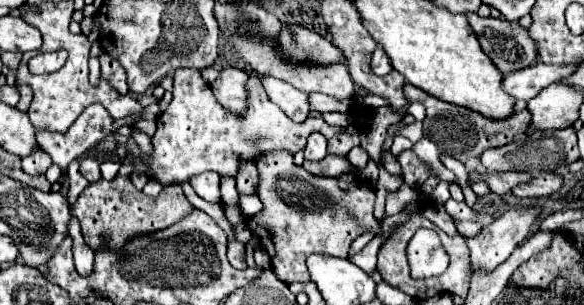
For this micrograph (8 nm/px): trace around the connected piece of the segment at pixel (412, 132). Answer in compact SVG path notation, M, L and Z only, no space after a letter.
M413 122L411 126L401 126L401 124L393 124L389 128L389 136L393 134L401 134L405 138L409 138L411 142L419 142L423 138L423 130L421 130L421 122Z

